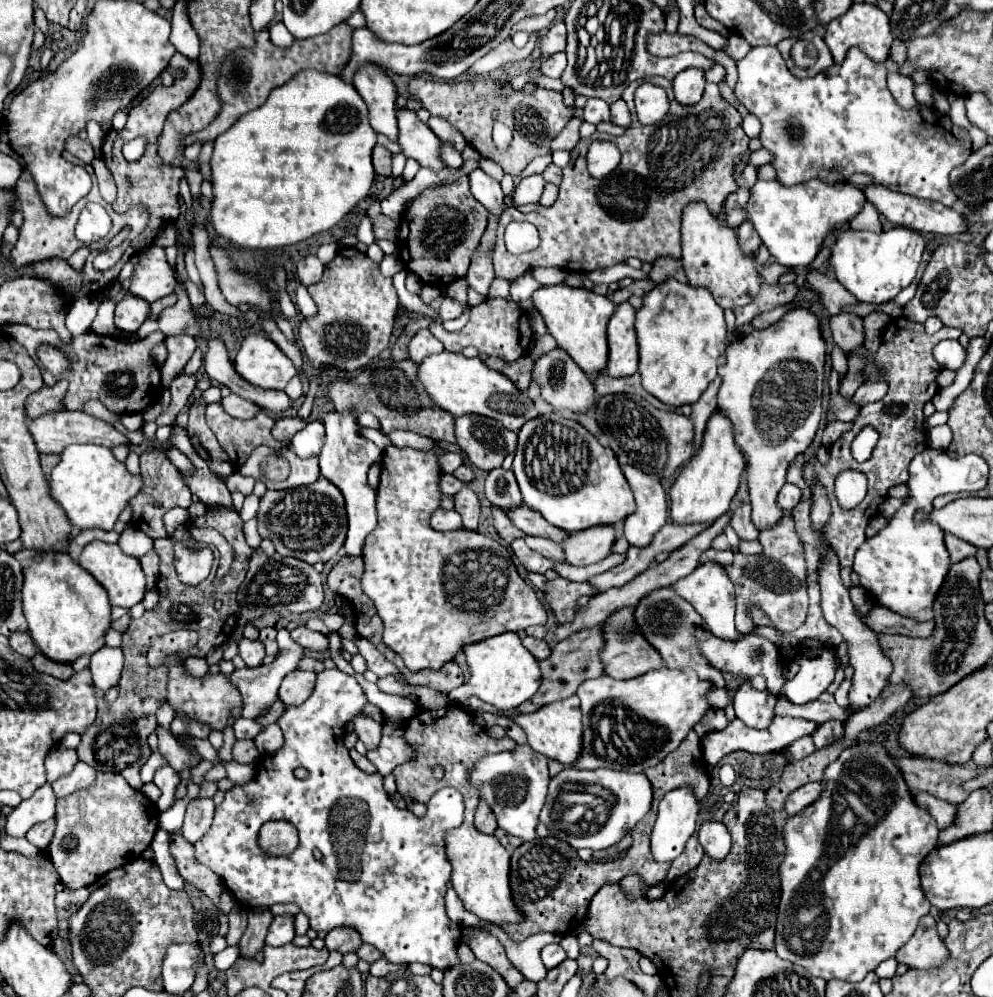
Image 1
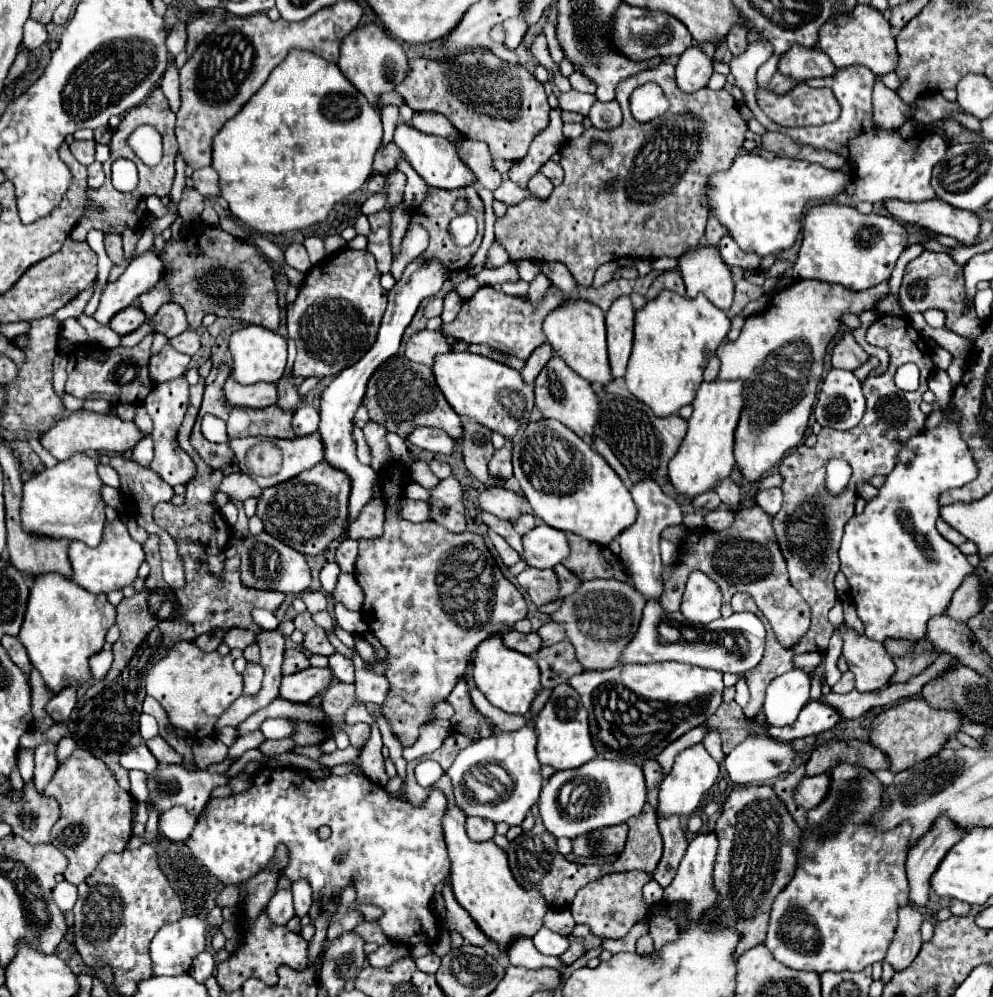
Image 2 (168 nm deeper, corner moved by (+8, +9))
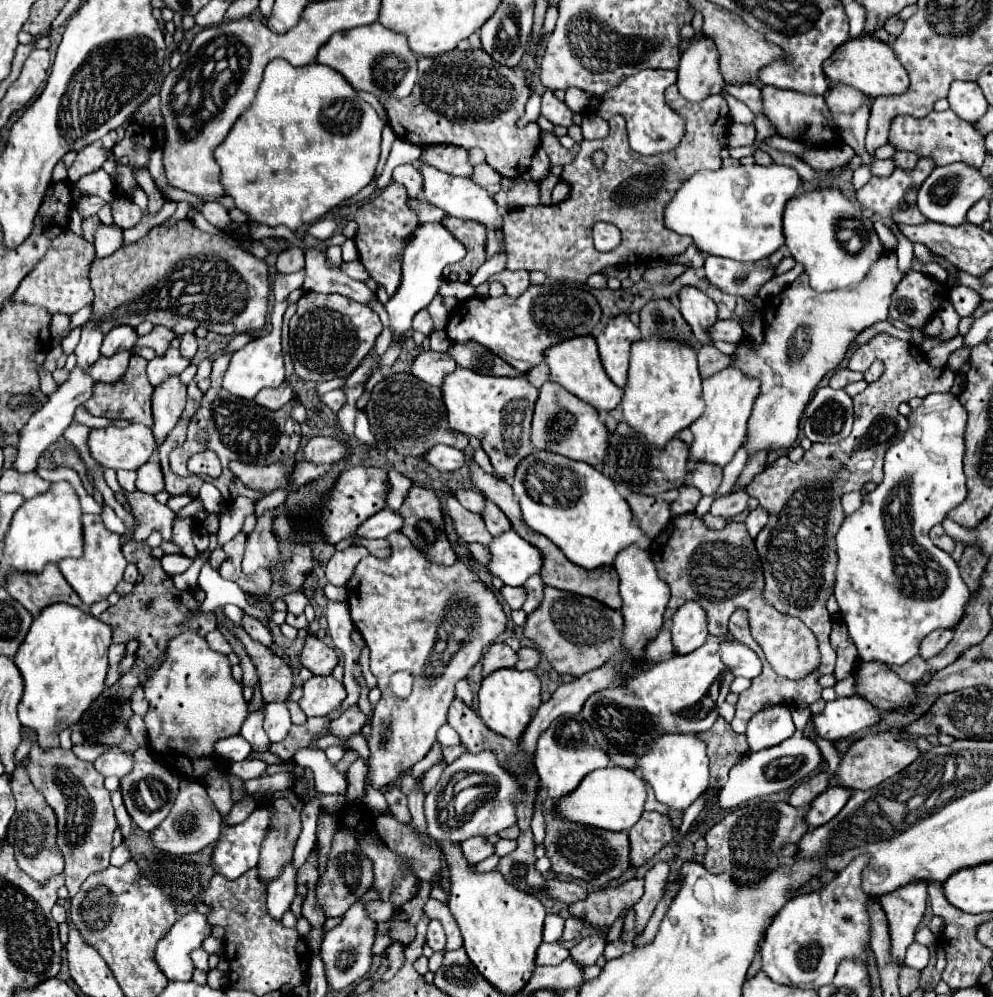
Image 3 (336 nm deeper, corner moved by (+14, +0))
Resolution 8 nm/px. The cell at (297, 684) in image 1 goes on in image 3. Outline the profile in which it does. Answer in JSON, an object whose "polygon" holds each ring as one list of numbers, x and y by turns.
{"polygon":[[313,676,303,684,299,706,307,716,327,716,341,706,345,696,345,686,333,676]]}

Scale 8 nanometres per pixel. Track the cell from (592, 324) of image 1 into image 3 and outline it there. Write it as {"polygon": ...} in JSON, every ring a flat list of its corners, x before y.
{"polygon":[[593,336,571,338,571,340,565,340,565,342,549,348,545,354,545,362,551,368,553,382,557,382,559,386,563,386,571,394,575,394,579,400,591,404,595,410,609,412,609,410,619,406,619,402,623,398,623,390,617,388,605,376,605,370,603,370,603,364,599,360,599,352,597,352,597,344,595,344]]}

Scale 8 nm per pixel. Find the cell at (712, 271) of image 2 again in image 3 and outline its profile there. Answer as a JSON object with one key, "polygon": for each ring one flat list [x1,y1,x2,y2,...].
{"polygon":[[685,286,679,294,679,312,693,330,693,336,699,344,711,344,709,328,717,322,715,302,701,290]]}

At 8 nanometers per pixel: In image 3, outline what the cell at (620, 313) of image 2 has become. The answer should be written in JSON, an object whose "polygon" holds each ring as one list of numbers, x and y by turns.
{"polygon":[[617,316,595,340,607,376,619,388,625,388,629,368,629,348,633,342,641,340,639,328,629,320,629,316]]}

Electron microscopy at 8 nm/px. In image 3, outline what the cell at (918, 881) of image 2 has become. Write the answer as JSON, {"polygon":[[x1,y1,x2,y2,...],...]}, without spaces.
{"polygon":[[911,882,897,892,881,896,881,906,887,914,889,936,891,936,891,956,897,964,905,962,905,950,913,942,917,926,925,914,927,906,927,884]]}

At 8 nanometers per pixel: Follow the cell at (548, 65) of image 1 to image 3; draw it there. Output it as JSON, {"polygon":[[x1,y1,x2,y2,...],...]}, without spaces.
{"polygon":[[533,94,527,102,527,112,525,112,527,122,537,122,539,120,539,104,541,104,541,96]]}

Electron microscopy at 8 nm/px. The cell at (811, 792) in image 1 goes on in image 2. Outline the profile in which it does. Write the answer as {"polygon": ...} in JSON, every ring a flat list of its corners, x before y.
{"polygon":[[813,775,813,777,803,777,799,781,799,787,795,787,795,803,803,809,811,809,817,803,823,801,829,789,829,775]]}

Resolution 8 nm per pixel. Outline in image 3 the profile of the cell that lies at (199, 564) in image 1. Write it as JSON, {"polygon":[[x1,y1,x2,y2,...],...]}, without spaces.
{"polygon":[[127,492,127,504,135,518,139,520,139,528,135,532,135,540,145,540,151,536,151,532,159,532,165,542,171,540,171,526,175,512,171,512,165,504,159,504,151,494,145,492]]}

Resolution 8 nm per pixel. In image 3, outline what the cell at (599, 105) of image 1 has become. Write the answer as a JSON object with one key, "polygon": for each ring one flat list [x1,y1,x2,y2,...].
{"polygon":[[545,90,543,98,541,98,541,116,545,116,551,124,555,126,571,126,573,120,573,112,567,108,567,104,563,104,561,100,555,98,554,91]]}

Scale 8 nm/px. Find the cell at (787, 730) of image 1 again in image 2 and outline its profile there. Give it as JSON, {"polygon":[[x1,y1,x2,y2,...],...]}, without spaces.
{"polygon":[[809,701,799,713,799,719,791,727,763,727,763,733,771,735,771,739,793,741,807,735,823,733,831,729,835,723,839,723,839,715,833,707,821,701]]}

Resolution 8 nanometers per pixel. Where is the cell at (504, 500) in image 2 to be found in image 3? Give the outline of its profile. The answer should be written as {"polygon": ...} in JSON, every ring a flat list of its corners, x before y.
{"polygon":[[457,488,455,490,457,500,461,502,461,506,465,506,471,512,481,512,483,510,483,494,477,490,467,490,467,488]]}

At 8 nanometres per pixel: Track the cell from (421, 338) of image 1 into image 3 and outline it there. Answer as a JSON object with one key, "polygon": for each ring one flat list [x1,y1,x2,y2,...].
{"polygon":[[423,350,415,358,411,372,413,372,413,376,417,376,419,380,423,380,431,386,441,386,445,376,449,376,449,372,455,372,455,368,457,368,455,360,449,354]]}

